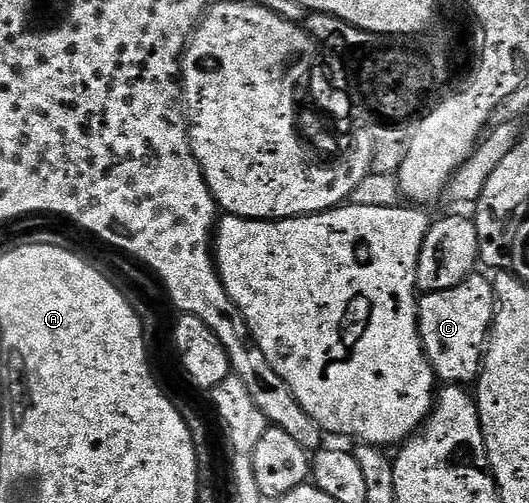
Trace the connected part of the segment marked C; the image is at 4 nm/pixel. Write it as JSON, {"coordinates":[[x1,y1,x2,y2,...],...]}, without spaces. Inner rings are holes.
{"coordinates":[[471,274,461,286,422,294,418,299,418,335,439,383,465,387,477,383,482,372,490,327,494,325,496,295,493,281,481,278,480,274]]}

